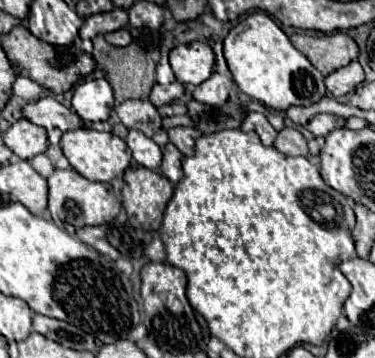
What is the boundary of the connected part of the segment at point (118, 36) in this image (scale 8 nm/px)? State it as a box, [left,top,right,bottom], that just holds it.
[104,29,132,47]

